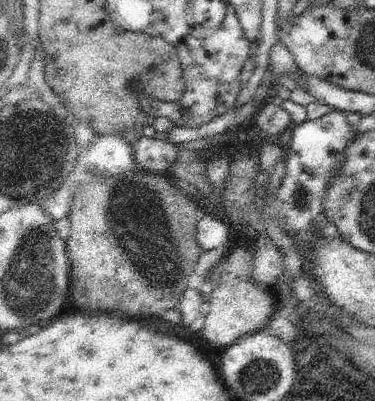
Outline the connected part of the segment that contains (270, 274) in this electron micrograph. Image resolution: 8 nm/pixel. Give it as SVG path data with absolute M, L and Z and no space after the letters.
M264 246L257 252L255 259L256 269L253 272L253 280L267 284L267 286L277 286L279 278L285 274L285 256L279 250L279 246Z

